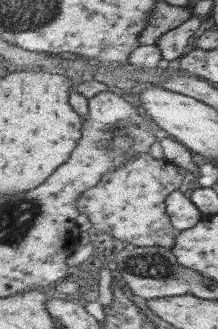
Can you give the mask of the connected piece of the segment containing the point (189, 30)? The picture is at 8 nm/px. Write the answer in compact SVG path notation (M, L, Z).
M191 16L183 24L167 31L162 37L156 38L154 45L159 49L161 58L172 64L180 60L193 42L195 32L201 28L199 17Z

